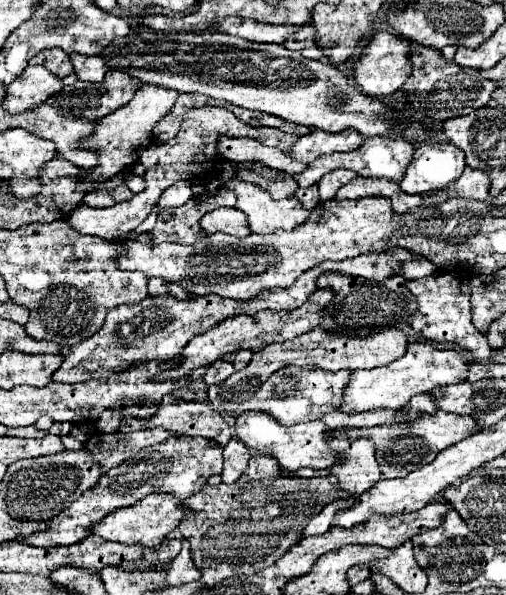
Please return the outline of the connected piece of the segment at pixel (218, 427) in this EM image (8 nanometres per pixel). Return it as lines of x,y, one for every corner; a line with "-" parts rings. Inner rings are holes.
172,395
164,399
158,413
148,423
138,423
140,427
164,427
172,435
202,435
206,439
216,439
220,445
232,439
232,427
210,405
176,399

